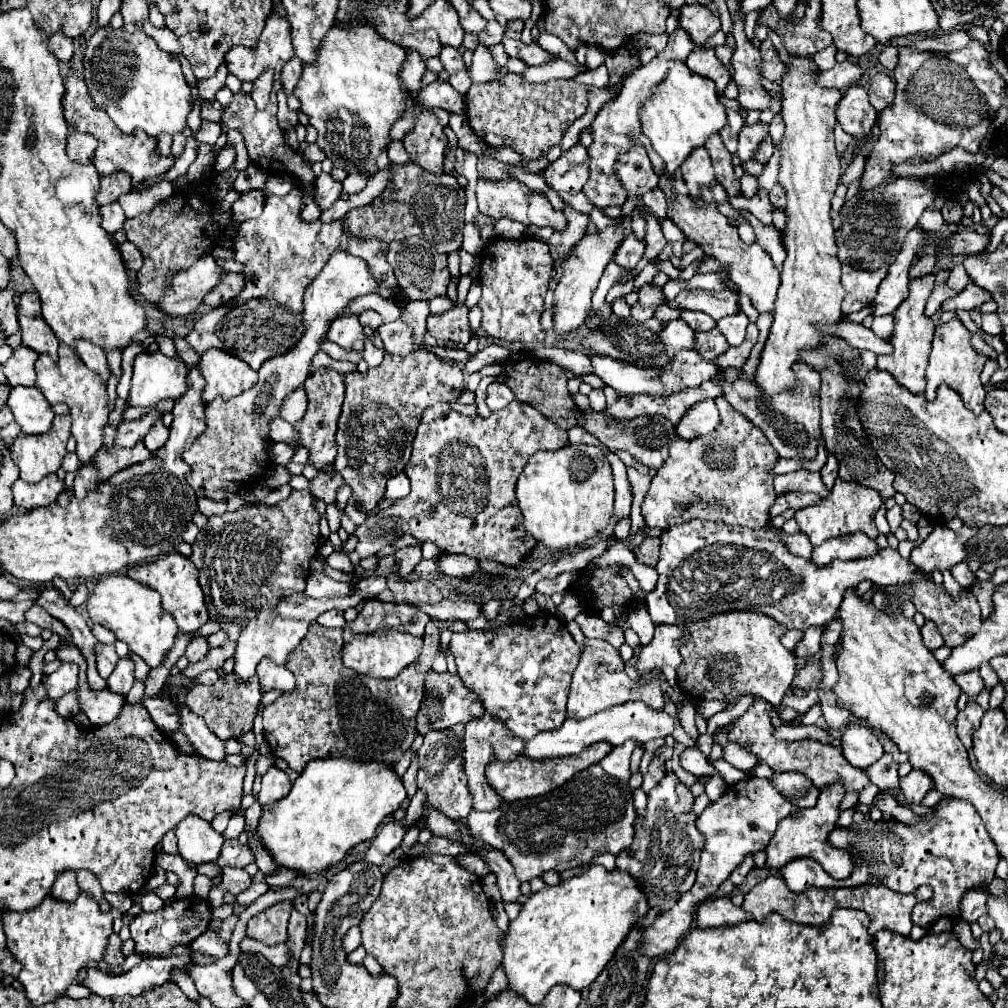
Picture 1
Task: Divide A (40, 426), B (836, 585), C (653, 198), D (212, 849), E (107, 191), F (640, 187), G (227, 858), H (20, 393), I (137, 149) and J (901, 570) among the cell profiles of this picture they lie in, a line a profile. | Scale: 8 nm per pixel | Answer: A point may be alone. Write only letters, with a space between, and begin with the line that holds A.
A H
B J
C
D
E
F
G
I

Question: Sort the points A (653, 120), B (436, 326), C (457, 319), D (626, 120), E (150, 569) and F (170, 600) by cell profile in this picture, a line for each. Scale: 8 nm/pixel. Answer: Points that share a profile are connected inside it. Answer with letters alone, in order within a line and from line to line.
A
B C
D
E F

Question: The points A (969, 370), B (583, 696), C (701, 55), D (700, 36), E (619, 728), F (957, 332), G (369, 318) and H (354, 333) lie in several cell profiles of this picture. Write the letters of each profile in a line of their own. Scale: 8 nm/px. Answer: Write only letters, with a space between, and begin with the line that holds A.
A F
B
C
D
E
G
H

